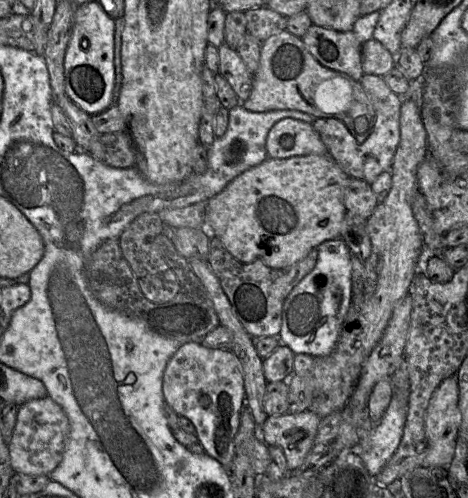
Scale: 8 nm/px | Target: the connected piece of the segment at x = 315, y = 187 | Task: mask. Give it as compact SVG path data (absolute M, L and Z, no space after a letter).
M309 154L281 159L267 157L261 164L244 171L234 178L220 193L206 202L206 223L210 227L210 232L218 237L230 254L240 262L251 263L261 261L271 268L286 268L303 259L313 248L318 247L322 242L342 238L342 227L347 213L344 204L344 189L348 177L350 176L342 170L329 154Z

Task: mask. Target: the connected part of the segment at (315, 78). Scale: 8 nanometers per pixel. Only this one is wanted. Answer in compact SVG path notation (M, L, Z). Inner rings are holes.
M288 30L272 35L262 44L252 92L240 104L252 112L298 110L315 118L336 118L345 124L358 143L368 138L376 120L371 100L360 81L321 65L302 39Z

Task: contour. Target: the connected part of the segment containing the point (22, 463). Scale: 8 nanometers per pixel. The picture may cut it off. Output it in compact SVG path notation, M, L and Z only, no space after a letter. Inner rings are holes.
M51 397L30 400L18 408L16 425L9 443L15 473L50 475L61 463L70 433L70 423L62 407Z

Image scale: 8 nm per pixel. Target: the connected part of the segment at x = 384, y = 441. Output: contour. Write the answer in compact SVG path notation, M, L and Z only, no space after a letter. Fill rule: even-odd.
M405 389L393 393L382 419L367 432L355 452L372 477L377 476L397 450L408 413L409 394Z

